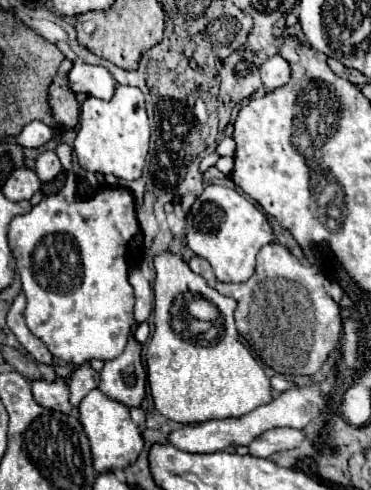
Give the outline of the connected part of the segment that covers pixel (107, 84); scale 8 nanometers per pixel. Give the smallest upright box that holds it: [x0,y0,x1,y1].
[68,61,118,99]

